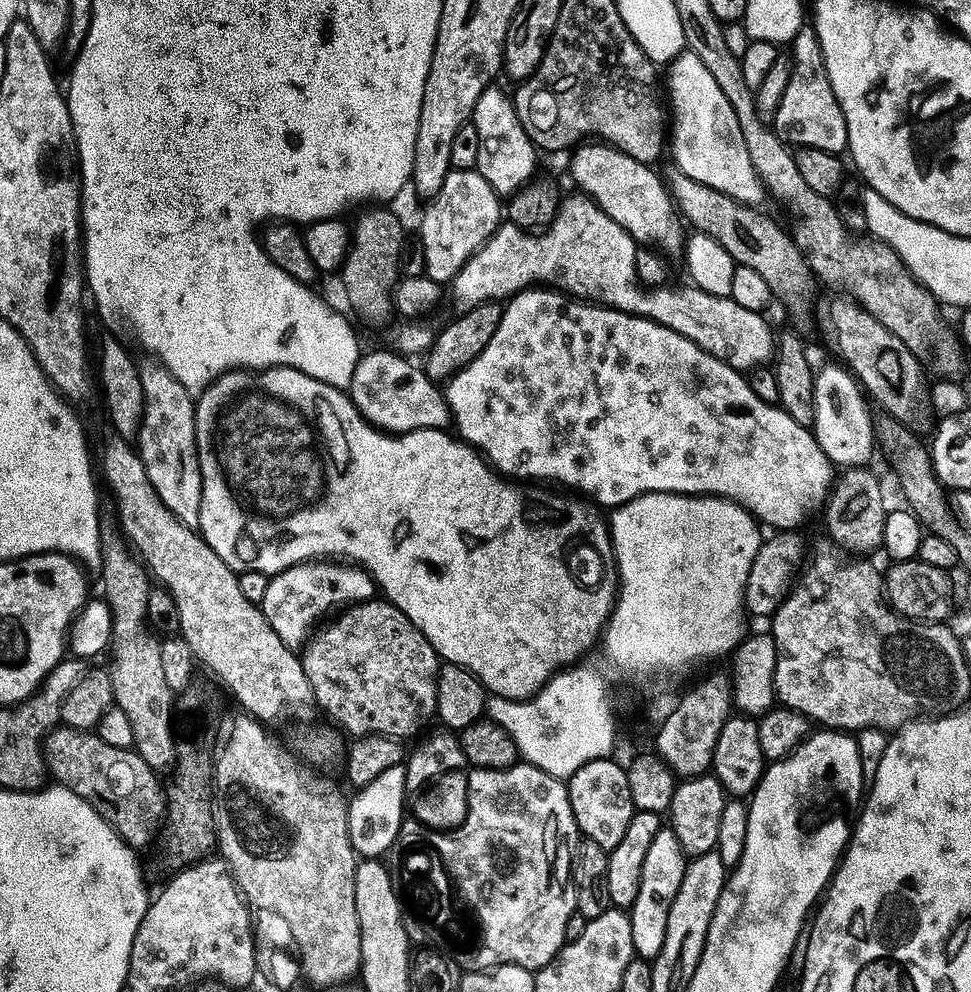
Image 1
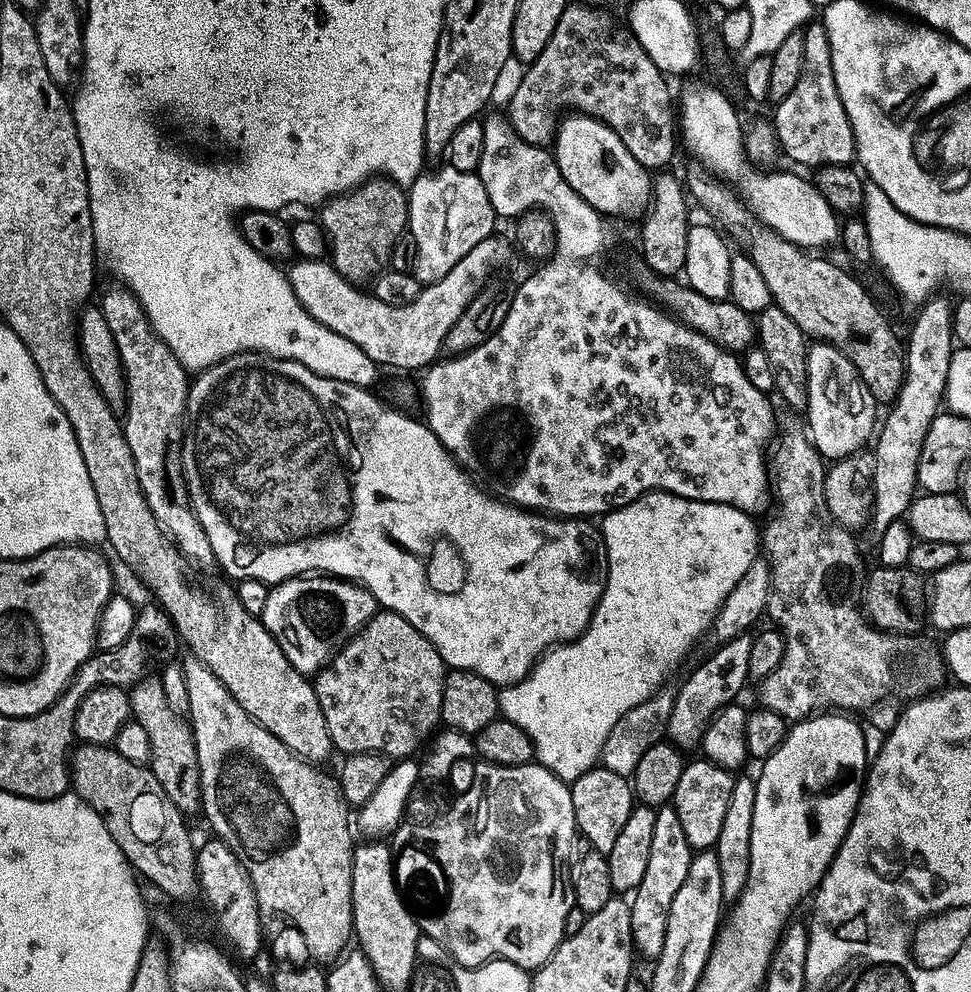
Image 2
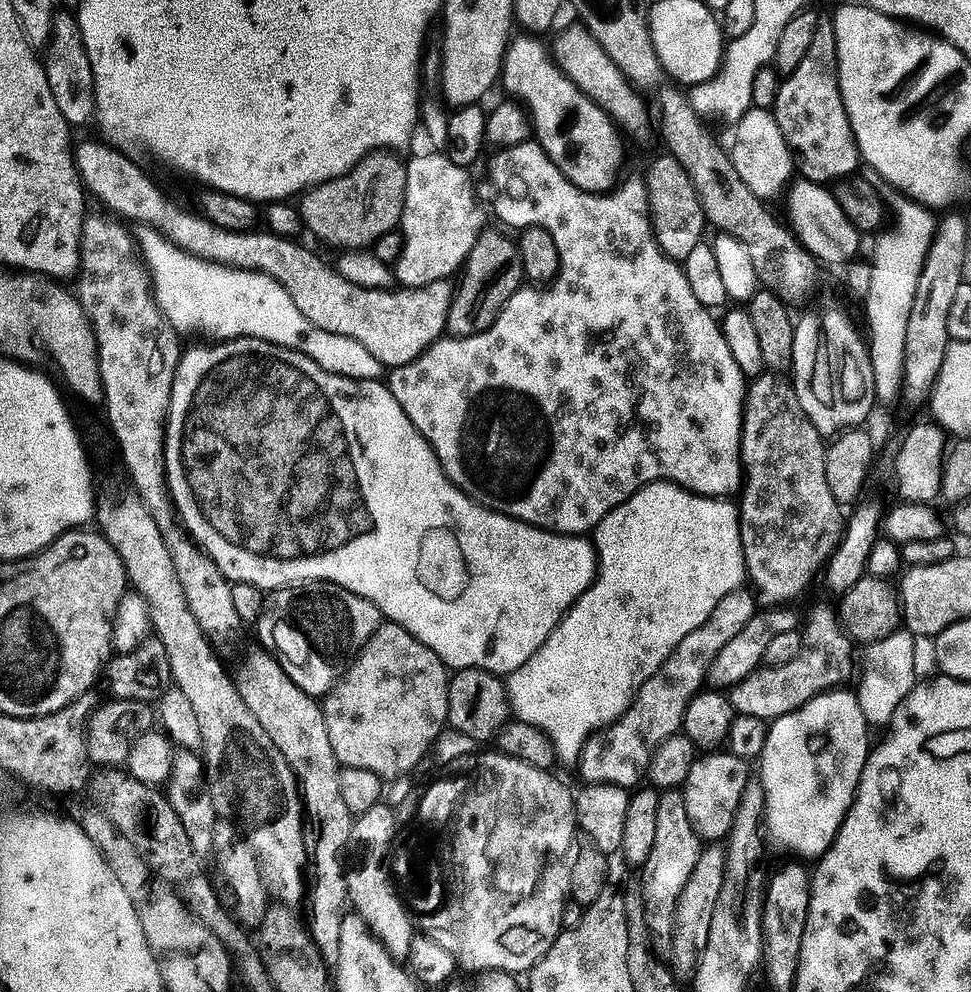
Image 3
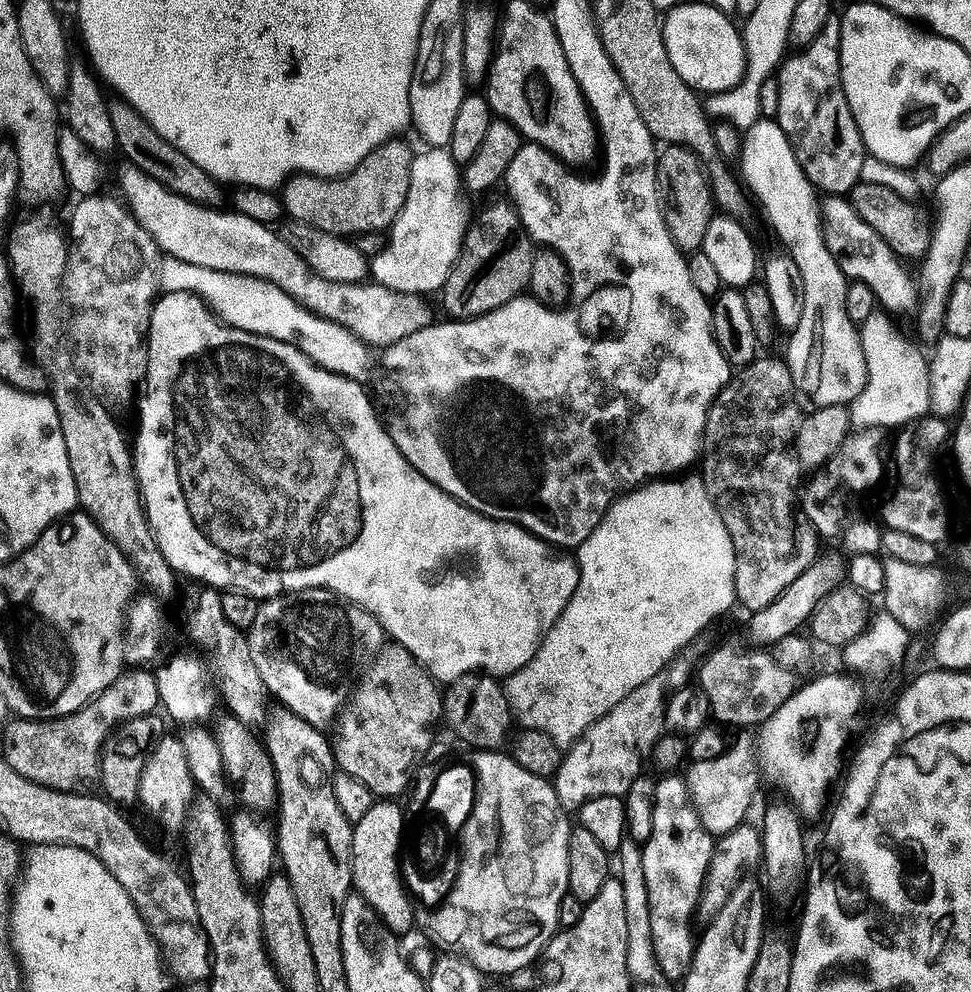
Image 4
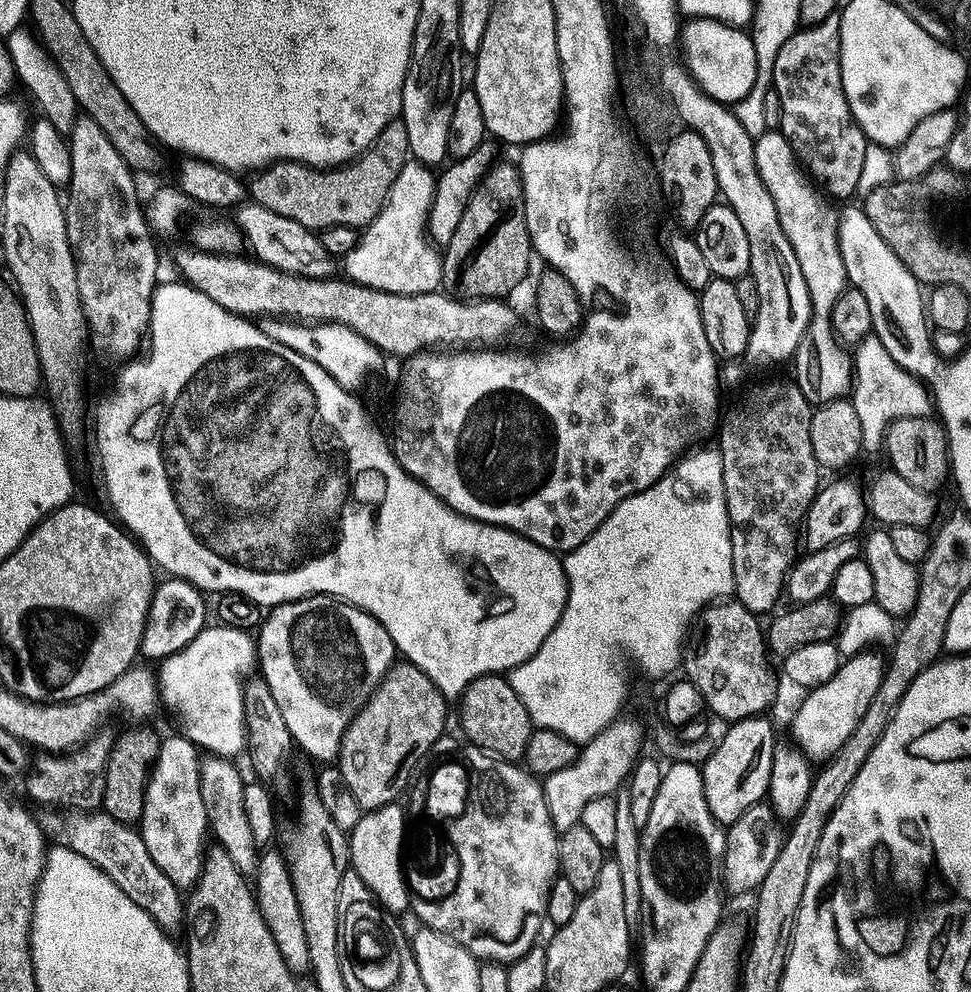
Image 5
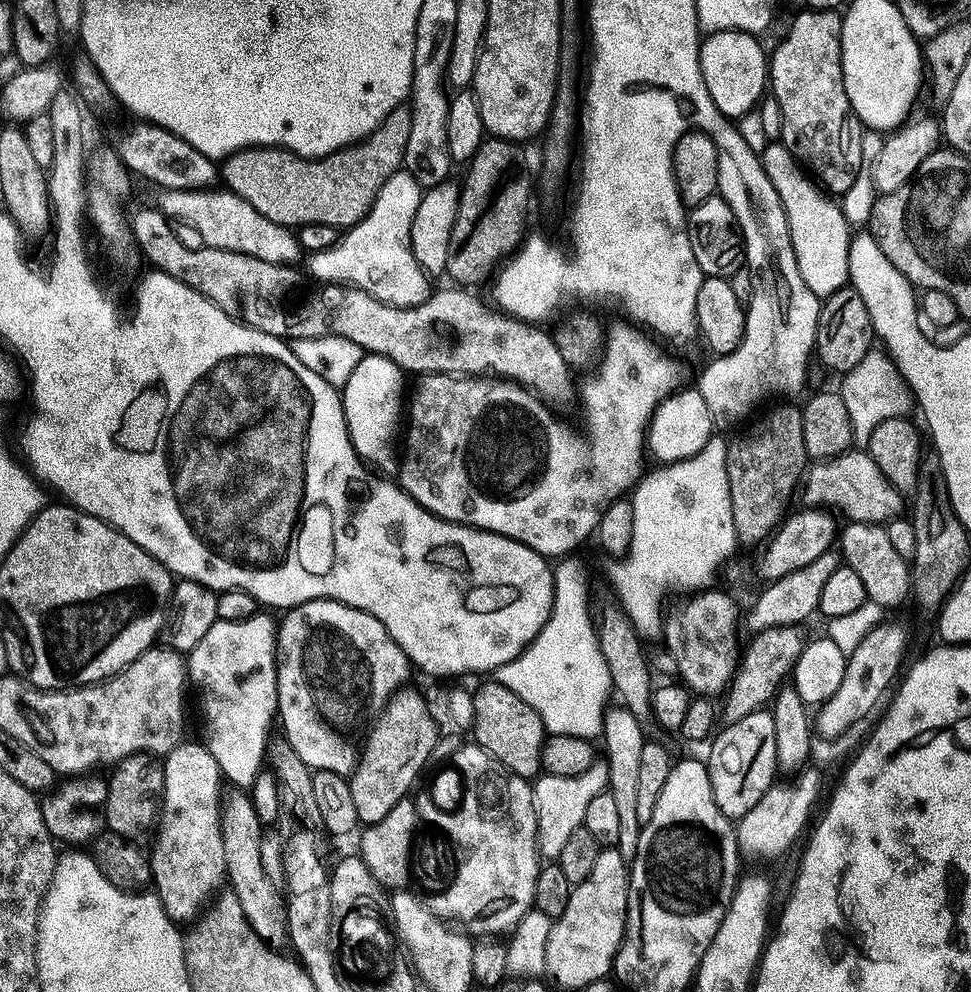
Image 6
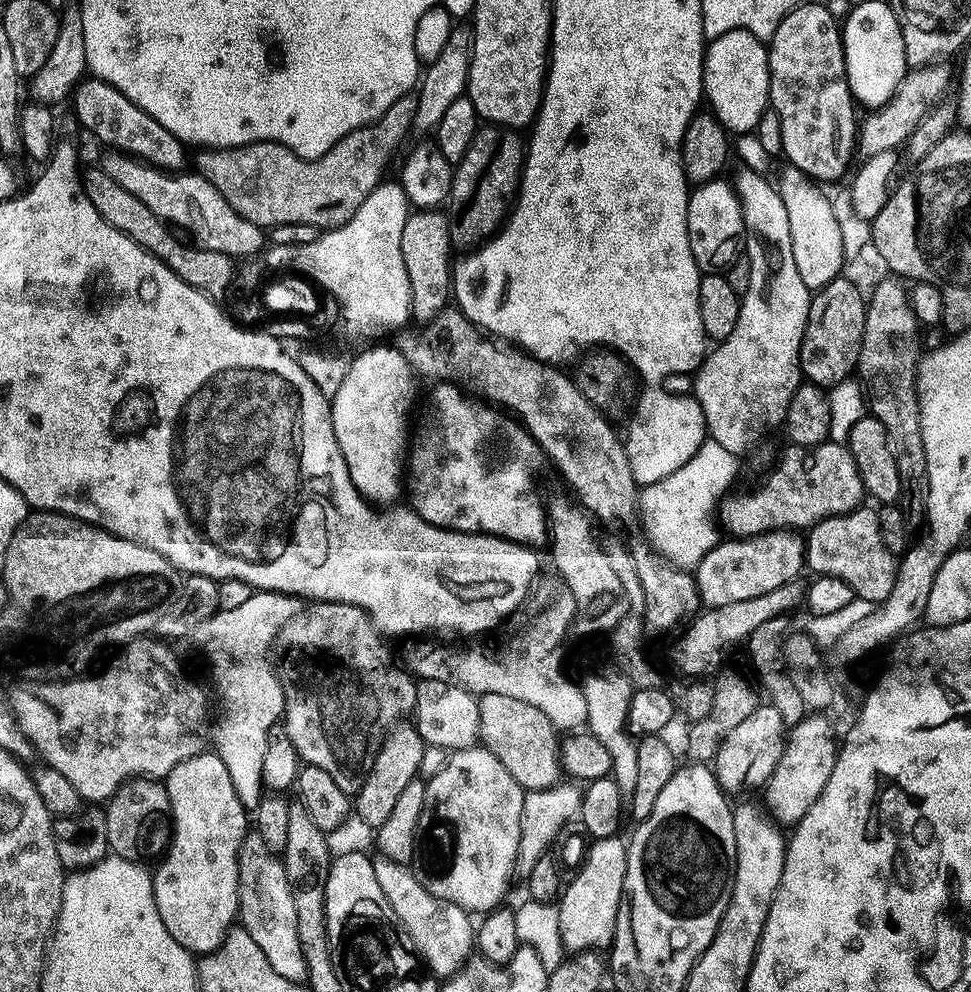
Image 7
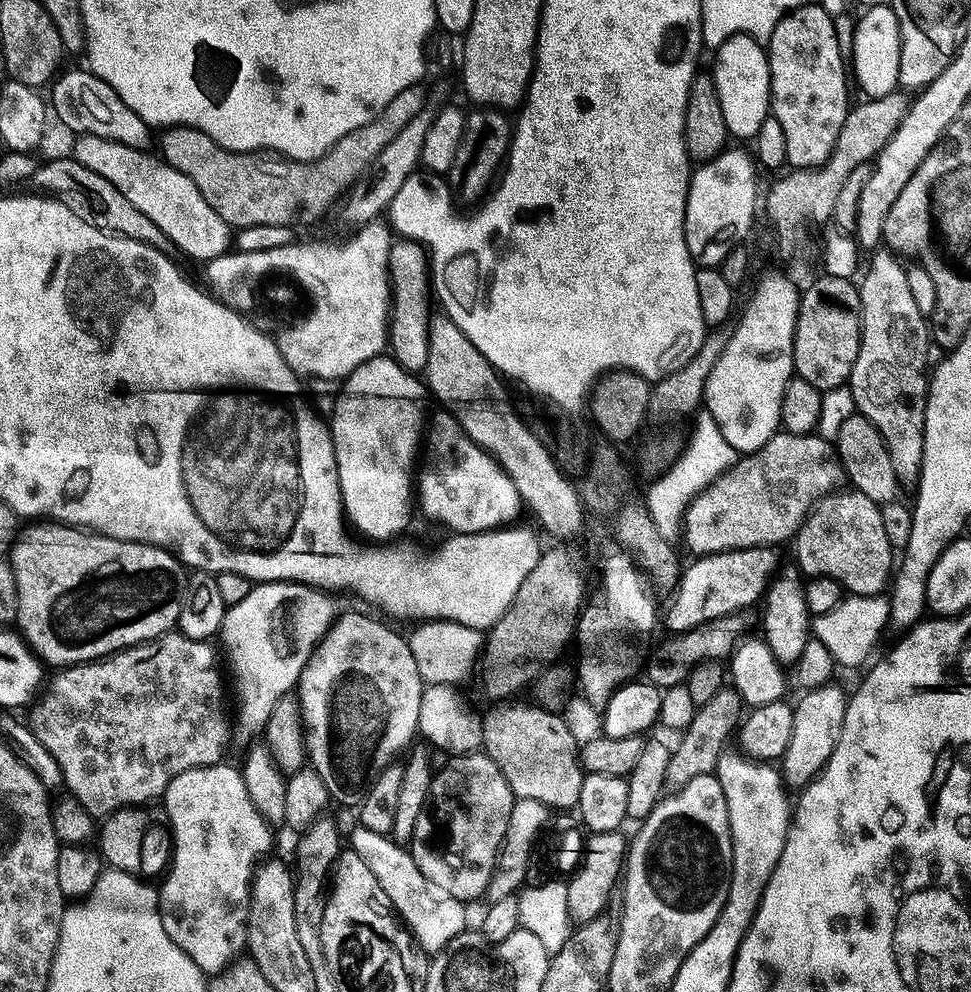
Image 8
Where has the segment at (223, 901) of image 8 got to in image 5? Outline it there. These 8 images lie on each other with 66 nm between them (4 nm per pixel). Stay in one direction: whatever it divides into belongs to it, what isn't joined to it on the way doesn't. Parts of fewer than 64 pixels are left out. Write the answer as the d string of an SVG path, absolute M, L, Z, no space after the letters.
M175 735L161 743L160 757L148 784L144 819L140 821L138 831L144 837L146 850L150 850L150 858L158 862L158 868L170 882L181 890L191 890L204 869L204 858L210 847L210 829L202 798L201 749L191 744L187 736Z

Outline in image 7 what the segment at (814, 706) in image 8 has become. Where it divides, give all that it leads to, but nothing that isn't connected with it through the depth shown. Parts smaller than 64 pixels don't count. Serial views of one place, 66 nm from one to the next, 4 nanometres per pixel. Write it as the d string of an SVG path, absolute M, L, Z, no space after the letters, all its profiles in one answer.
M808 714L800 725L791 729L782 758L766 785L766 808L777 825L795 826L810 814L810 806L822 798L822 790L826 790L826 782L830 782L830 774L834 774L837 755L838 735L827 715Z

